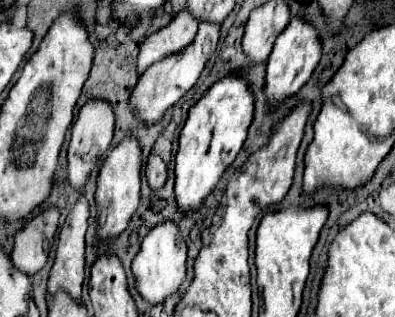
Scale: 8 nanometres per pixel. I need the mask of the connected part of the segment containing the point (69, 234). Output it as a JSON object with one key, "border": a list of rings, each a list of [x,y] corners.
{"border":[[[80,195],[60,231],[56,259],[48,281],[50,293],[58,289],[66,289],[74,299],[80,301],[80,289],[82,289],[84,265],[86,265],[84,237],[88,229],[88,217],[90,217],[90,203],[84,195]]]}

